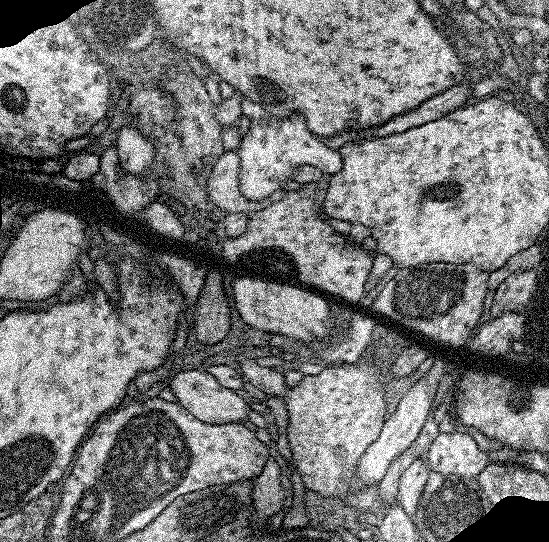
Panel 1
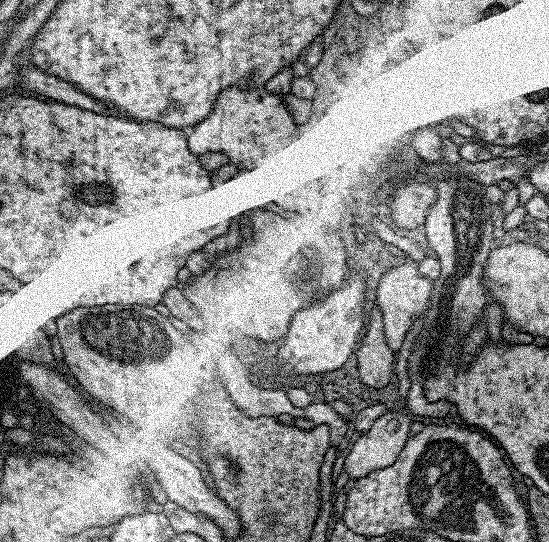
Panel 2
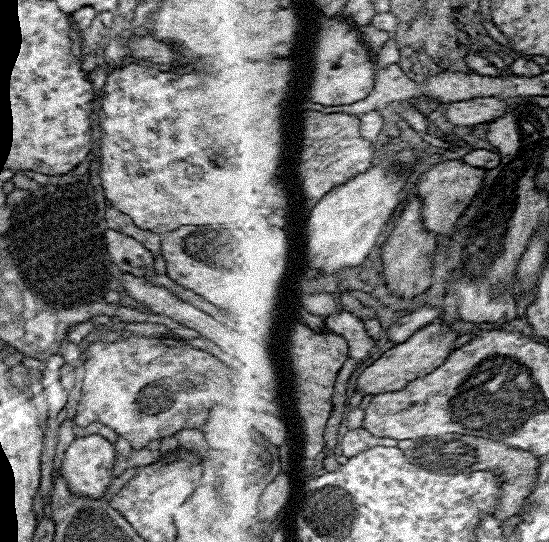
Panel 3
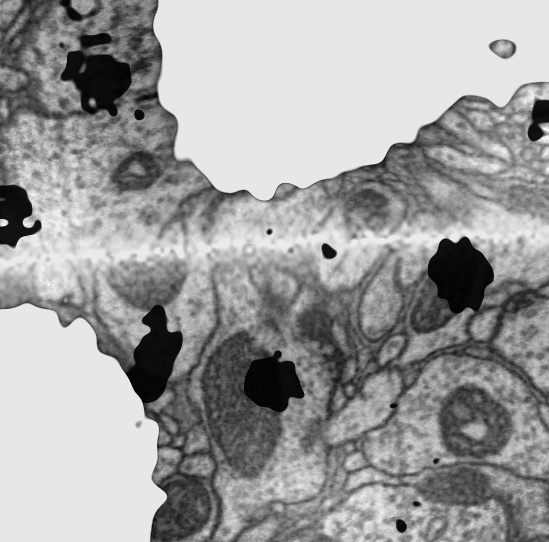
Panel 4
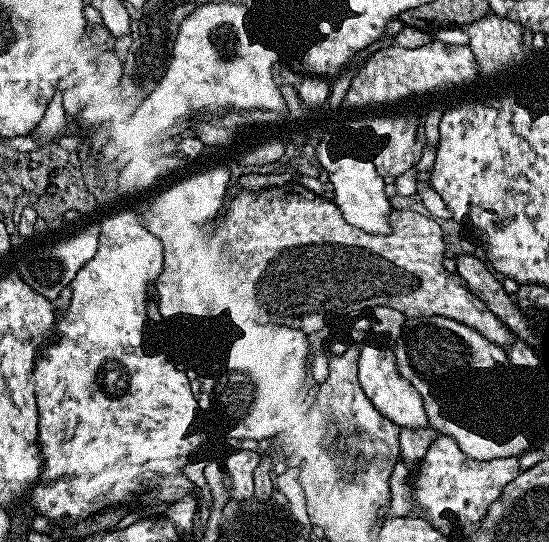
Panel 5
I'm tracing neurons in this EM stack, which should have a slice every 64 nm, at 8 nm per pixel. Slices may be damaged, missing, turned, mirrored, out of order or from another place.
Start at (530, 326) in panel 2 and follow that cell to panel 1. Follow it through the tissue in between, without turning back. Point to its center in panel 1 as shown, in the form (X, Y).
(38, 260)

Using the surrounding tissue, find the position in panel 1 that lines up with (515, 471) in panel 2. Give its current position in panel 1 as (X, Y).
(64, 472)

